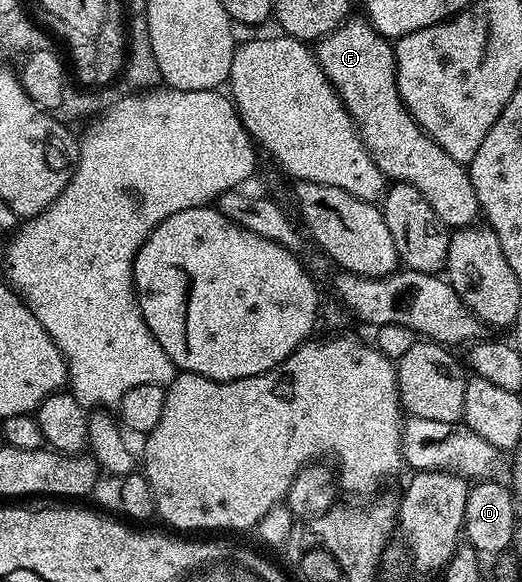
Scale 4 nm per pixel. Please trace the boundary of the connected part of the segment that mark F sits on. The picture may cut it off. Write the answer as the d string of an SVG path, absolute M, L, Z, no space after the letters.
M348 19L332 33L319 38L313 52L331 86L338 91L344 107L354 119L359 137L384 178L392 182L404 181L417 187L417 191L425 195L425 203L429 203L444 225L452 230L476 224L481 210L468 166L450 157L411 118L411 113L399 97L394 44L380 35L370 21Z

